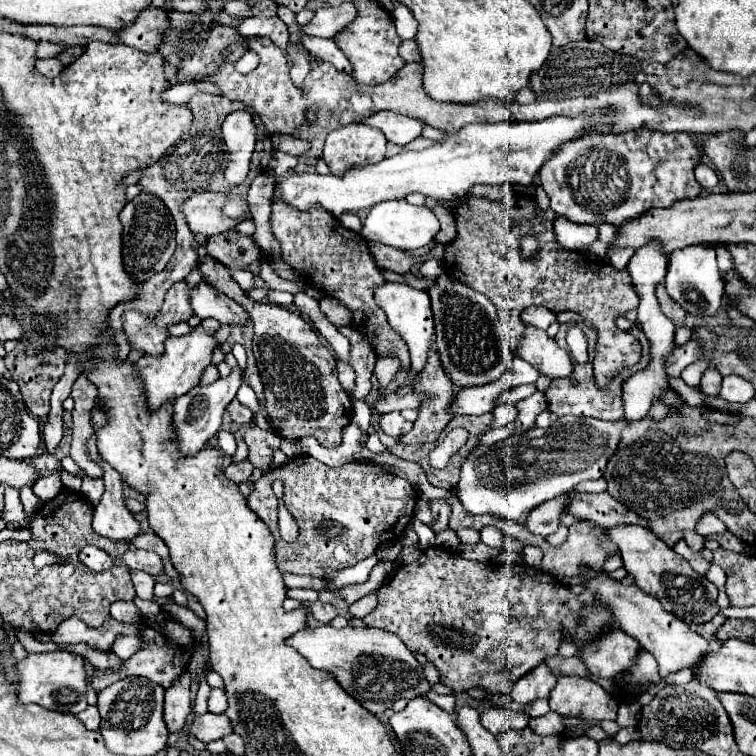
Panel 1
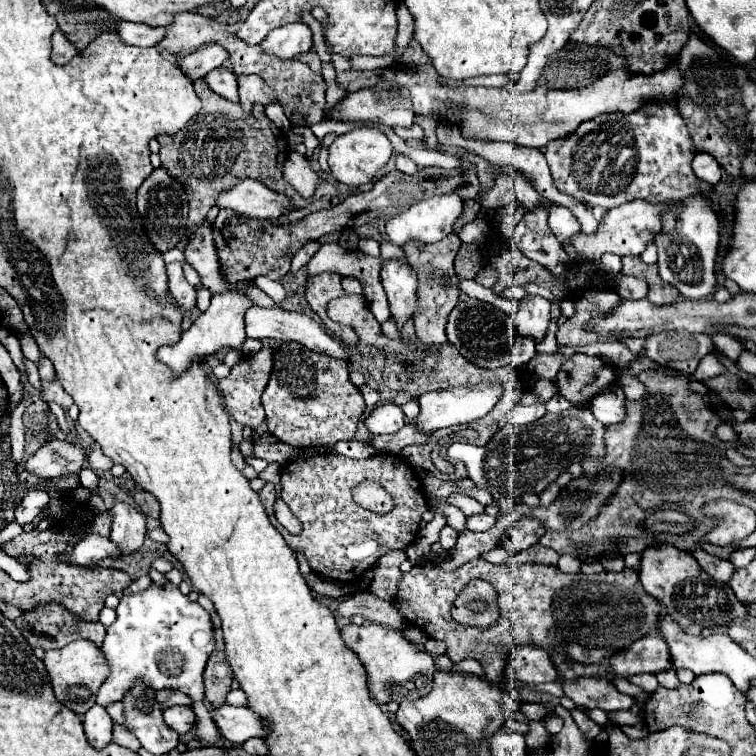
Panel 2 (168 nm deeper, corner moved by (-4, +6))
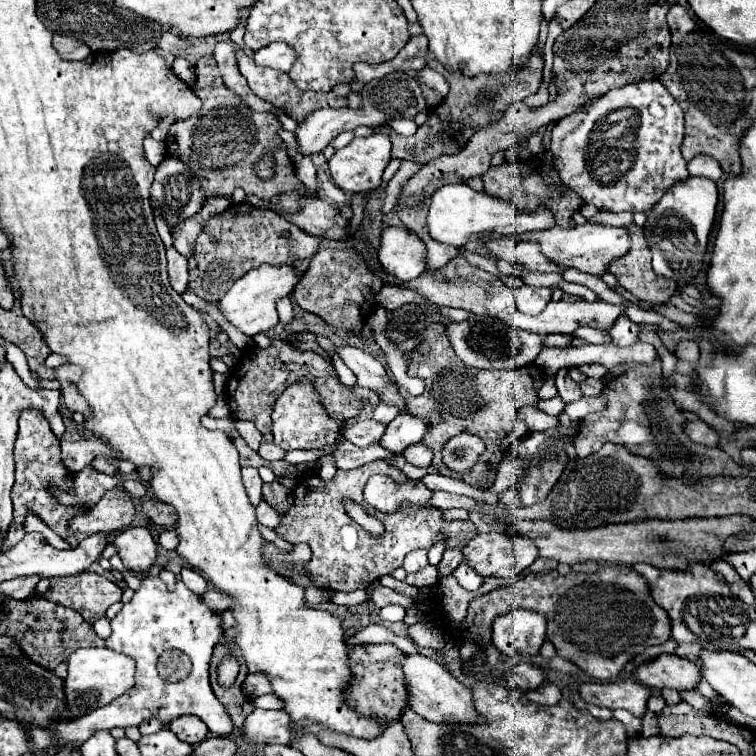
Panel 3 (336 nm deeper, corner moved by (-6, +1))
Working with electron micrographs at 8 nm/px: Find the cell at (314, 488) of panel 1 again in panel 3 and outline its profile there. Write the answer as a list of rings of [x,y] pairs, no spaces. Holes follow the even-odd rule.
[[[375,460],[353,470],[337,470],[335,480],[331,482],[319,480],[315,476],[299,478],[297,488],[293,490],[295,502],[287,510],[287,514],[283,514],[277,534],[287,542],[293,542],[293,544],[307,542],[311,546],[313,556],[307,562],[305,570],[313,586],[325,588],[325,590],[341,590],[341,592],[365,590],[381,576],[391,574],[395,568],[399,568],[403,564],[403,558],[411,550],[417,550],[417,548],[429,550],[439,538],[445,538],[447,548],[461,548],[477,534],[477,528],[471,520],[449,522],[443,518],[443,512],[439,508],[403,504],[395,514],[383,514],[383,512],[377,512],[375,508],[367,508],[371,516],[377,516],[385,524],[385,534],[381,538],[371,538],[357,522],[353,522],[347,516],[343,508],[343,498],[347,496],[363,504],[363,486],[373,474],[387,474],[397,482],[407,480],[399,470],[391,468],[385,460]]]

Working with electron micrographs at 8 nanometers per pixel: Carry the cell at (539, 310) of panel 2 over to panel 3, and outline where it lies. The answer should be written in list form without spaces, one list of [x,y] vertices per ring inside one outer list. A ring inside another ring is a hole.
[[[523,284],[515,288],[515,300],[517,300],[517,308],[523,314],[539,314],[543,306],[551,300],[551,288],[535,288]]]

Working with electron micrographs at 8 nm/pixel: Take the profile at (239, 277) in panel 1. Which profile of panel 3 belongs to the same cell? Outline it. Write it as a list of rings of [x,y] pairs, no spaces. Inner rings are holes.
[[[281,298],[277,302],[277,310],[279,310],[279,318],[283,324],[289,324],[293,320],[293,304],[289,298]]]

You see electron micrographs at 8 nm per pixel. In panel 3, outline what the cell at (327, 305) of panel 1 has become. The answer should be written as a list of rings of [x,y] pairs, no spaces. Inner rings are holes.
[[[433,324],[429,328],[425,328],[423,332],[423,348],[419,352],[413,354],[411,358],[411,364],[409,364],[409,370],[407,374],[409,376],[417,376],[417,378],[423,378],[425,380],[425,392],[421,396],[411,396],[407,390],[401,390],[403,398],[407,400],[407,408],[411,414],[419,416],[419,418],[427,418],[427,438],[423,438],[423,444],[429,446],[435,456],[433,456],[433,466],[439,468],[443,474],[447,474],[447,466],[443,464],[443,446],[447,440],[451,440],[453,436],[461,434],[461,432],[467,432],[467,434],[475,434],[479,436],[483,442],[485,442],[485,452],[479,456],[477,464],[473,470],[465,472],[465,474],[459,474],[461,480],[465,480],[467,484],[471,484],[473,488],[479,488],[479,486],[489,486],[493,484],[495,480],[495,472],[497,472],[497,466],[503,458],[503,450],[509,450],[513,448],[513,444],[517,440],[523,438],[527,430],[527,426],[521,426],[519,424],[519,410],[523,406],[537,406],[539,402],[539,382],[531,376],[529,372],[529,366],[517,366],[515,370],[479,370],[479,368],[467,368],[457,356],[455,356],[455,350],[445,334],[445,326],[443,324]],[[487,464],[493,464],[495,468],[489,468],[487,470]]]

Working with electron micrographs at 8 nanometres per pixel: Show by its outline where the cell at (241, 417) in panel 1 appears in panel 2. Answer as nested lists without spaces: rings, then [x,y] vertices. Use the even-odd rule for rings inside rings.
[[[263,347],[255,355],[243,355],[243,359],[231,369],[231,375],[219,381],[219,391],[221,391],[221,397],[225,401],[225,409],[239,425],[255,429],[263,423],[265,411],[263,411],[263,405],[261,405],[261,395],[267,387],[267,377],[271,375],[271,367],[273,367],[271,349]]]

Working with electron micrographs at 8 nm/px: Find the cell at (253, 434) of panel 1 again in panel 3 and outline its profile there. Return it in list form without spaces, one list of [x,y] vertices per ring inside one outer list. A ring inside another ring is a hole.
[[[275,480],[271,484],[263,484],[263,500],[271,504],[275,510],[285,512],[291,506],[291,492]]]

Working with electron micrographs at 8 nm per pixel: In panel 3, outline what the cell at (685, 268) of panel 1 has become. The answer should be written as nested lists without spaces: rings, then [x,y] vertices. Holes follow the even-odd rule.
[[[687,176],[687,182],[677,182],[653,206],[645,222],[645,238],[653,254],[653,270],[679,284],[693,282],[703,268],[707,240],[715,222],[717,186],[709,178]]]

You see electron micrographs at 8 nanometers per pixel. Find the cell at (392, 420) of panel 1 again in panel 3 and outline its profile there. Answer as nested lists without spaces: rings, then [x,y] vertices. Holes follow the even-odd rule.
[[[359,420],[353,424],[339,426],[339,432],[345,440],[353,442],[355,446],[369,446],[369,444],[375,444],[383,436],[385,426],[375,420]]]

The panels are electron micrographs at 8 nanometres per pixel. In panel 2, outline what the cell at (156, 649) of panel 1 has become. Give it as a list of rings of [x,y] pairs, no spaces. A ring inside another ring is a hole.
[[[167,583],[163,589],[151,585],[143,593],[123,595],[117,607],[117,619],[107,629],[103,653],[109,661],[109,677],[97,693],[97,703],[107,707],[121,701],[135,679],[143,679],[151,689],[179,689],[193,699],[197,715],[195,735],[205,745],[219,741],[219,731],[211,713],[203,705],[203,669],[213,651],[213,623],[209,613],[187,599],[179,587]]]

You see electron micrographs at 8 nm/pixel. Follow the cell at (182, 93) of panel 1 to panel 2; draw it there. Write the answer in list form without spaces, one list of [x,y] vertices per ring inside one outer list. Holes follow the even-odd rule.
[[[217,67],[211,71],[211,75],[205,77],[207,79],[207,85],[209,89],[213,89],[213,93],[229,99],[229,101],[237,101],[237,79],[235,79],[235,73],[223,69],[223,67]]]

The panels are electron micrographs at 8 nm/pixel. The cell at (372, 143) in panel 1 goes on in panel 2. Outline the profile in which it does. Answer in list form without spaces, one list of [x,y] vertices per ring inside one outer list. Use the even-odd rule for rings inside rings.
[[[355,127],[353,131],[335,137],[335,141],[329,145],[329,169],[337,181],[359,187],[361,183],[373,179],[387,165],[391,153],[391,141],[383,131],[375,127]]]

